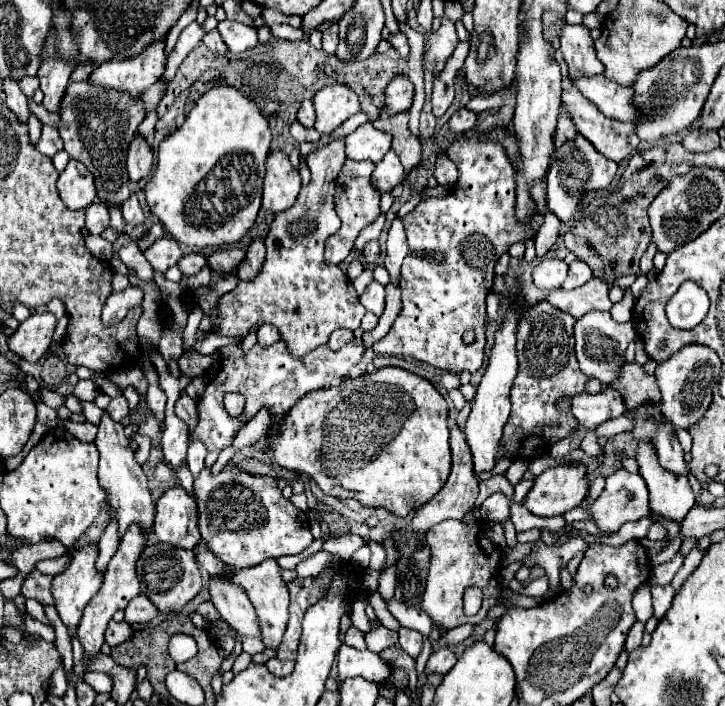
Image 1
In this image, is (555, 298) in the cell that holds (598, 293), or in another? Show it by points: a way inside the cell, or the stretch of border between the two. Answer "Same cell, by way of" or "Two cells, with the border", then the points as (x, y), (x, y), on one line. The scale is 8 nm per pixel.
Same cell, by way of (576, 297)

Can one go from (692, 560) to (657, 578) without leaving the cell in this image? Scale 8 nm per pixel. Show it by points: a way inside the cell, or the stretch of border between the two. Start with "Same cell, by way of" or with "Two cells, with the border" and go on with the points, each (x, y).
Two cells, with the border (671, 584), (677, 571), (683, 565), (685, 557)

